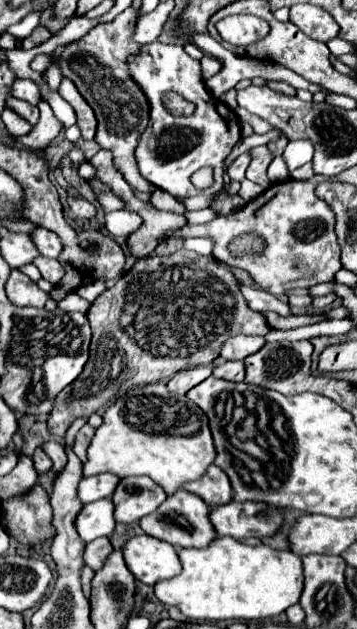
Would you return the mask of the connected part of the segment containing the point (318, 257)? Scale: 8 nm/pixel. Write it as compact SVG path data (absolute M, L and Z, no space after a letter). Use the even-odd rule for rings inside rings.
M315 175L309 180L289 178L287 182L273 184L259 198L249 202L239 212L231 212L227 216L217 216L215 220L199 226L185 224L179 230L171 230L167 238L195 238L209 236L215 240L213 256L231 266L241 268L253 276L253 280L273 296L285 296L291 288L307 288L319 282L331 282L335 272L341 270L339 260L339 244L335 236L335 216L327 204L317 198L315 188L325 182L325 176ZM245 232L255 232L263 240L263 252L233 256L229 252L229 244ZM289 284L289 286L285 286Z

